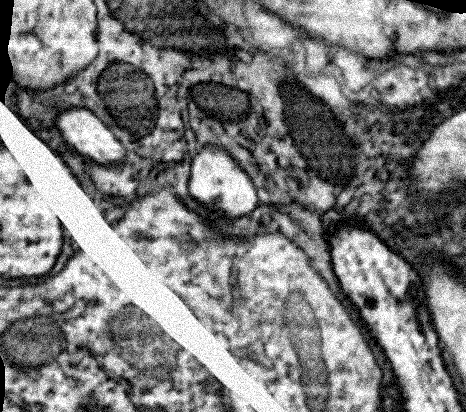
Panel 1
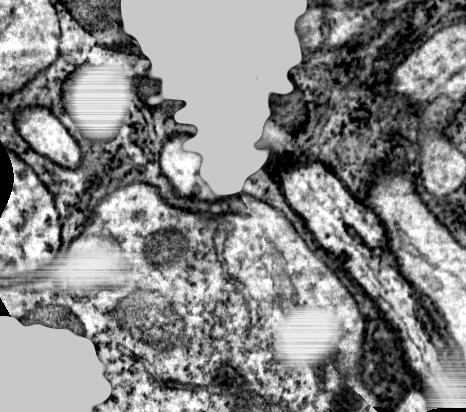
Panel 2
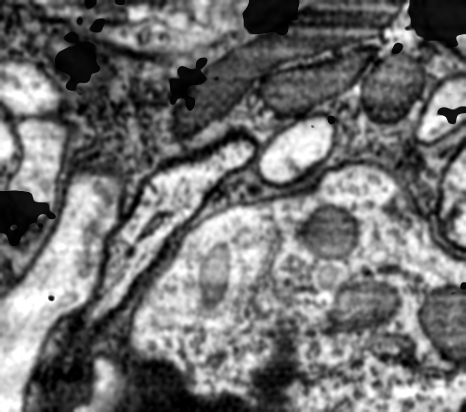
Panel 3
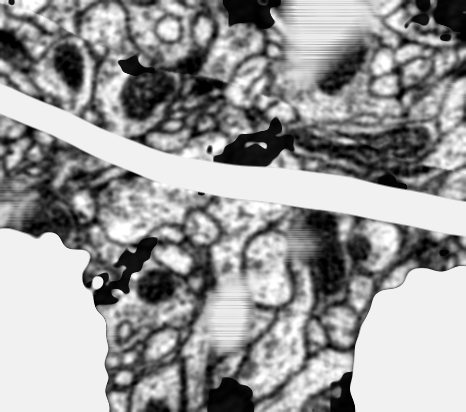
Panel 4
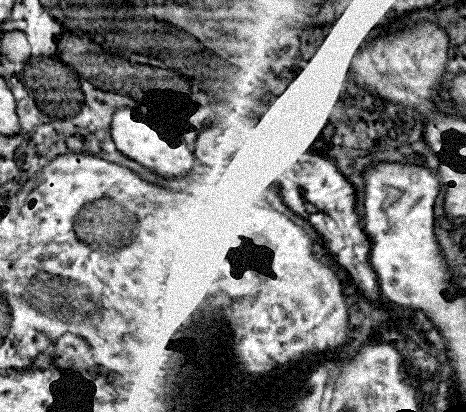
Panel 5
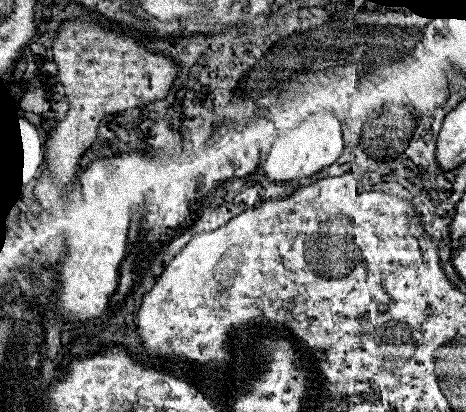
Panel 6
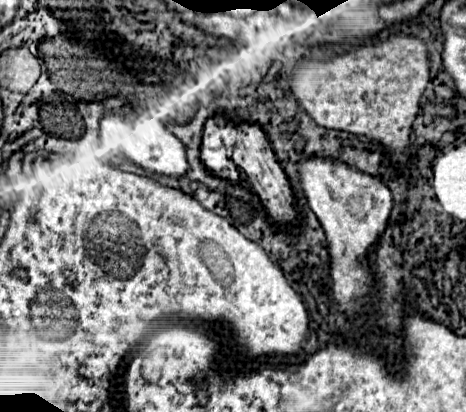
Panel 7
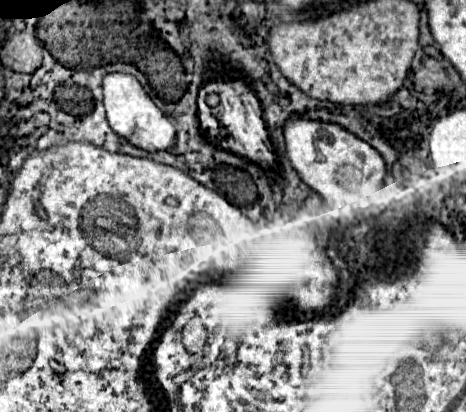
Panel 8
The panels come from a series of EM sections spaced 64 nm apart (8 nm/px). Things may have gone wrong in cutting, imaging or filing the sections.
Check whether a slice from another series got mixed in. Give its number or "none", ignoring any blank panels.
4

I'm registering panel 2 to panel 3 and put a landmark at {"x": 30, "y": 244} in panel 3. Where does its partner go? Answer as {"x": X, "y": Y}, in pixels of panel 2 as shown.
{"x": 450, "y": 215}

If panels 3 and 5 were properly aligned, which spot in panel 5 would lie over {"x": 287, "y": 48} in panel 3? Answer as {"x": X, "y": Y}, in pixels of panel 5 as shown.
{"x": 158, "y": 49}

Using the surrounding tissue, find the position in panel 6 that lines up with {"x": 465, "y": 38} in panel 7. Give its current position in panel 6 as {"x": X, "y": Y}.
{"x": 17, "y": 7}

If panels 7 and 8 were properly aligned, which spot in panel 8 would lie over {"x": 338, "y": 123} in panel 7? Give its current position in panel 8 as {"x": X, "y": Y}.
{"x": 329, "y": 96}

